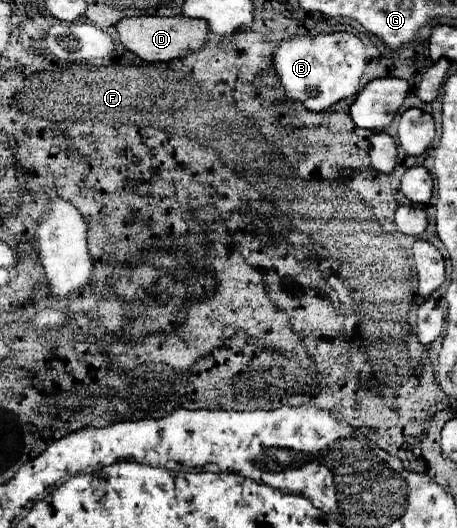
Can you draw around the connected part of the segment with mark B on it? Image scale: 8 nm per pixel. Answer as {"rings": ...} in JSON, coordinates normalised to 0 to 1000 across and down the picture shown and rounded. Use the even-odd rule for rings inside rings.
{"rings":[[[722,63],[691,70],[639,70],[600,100],[600,131],[643,191],[661,191],[678,210],[709,210],[722,199],[788,172],[788,142],[801,127],[792,78],[770,63]]]}

